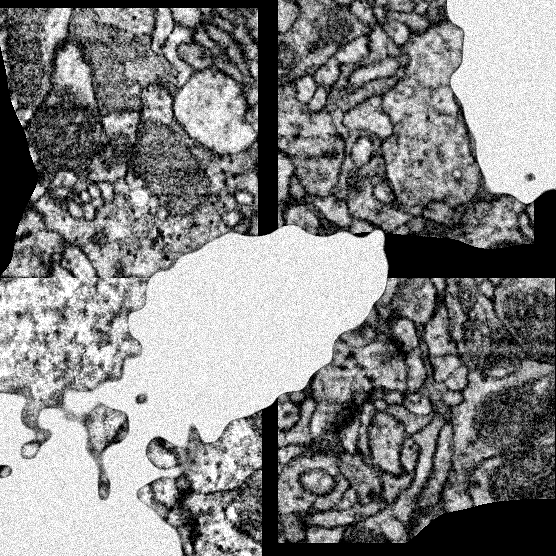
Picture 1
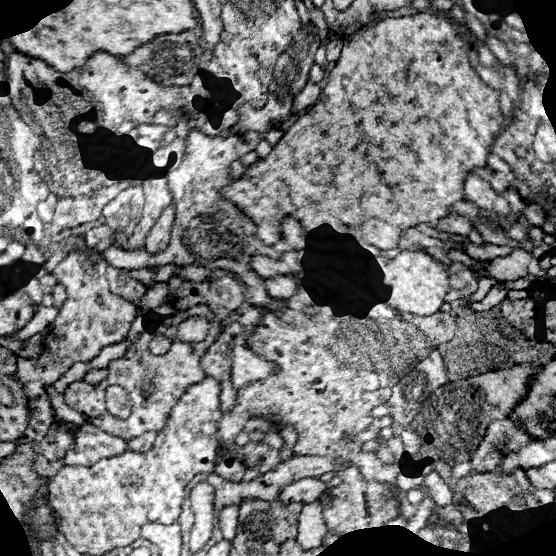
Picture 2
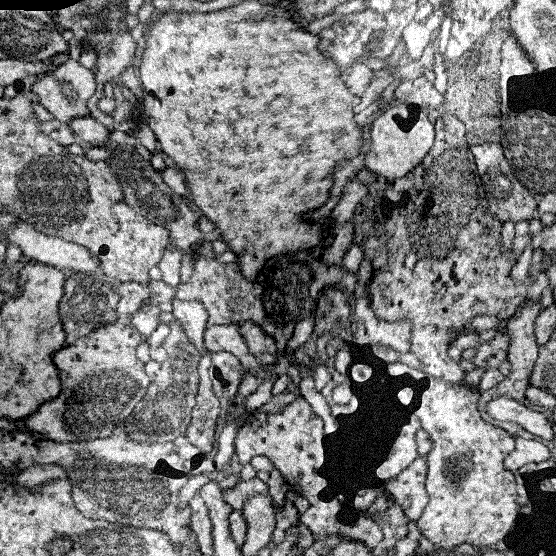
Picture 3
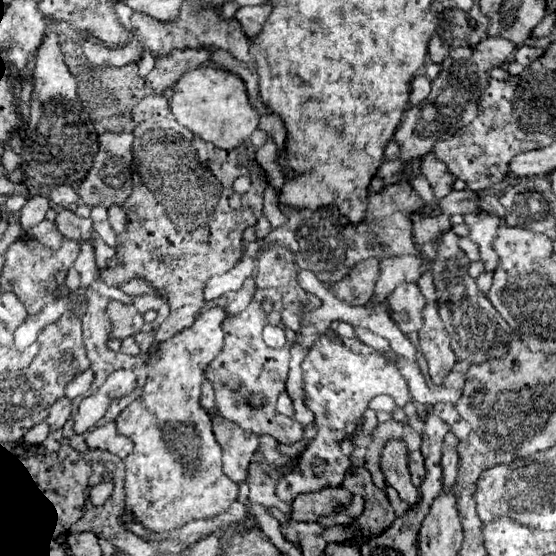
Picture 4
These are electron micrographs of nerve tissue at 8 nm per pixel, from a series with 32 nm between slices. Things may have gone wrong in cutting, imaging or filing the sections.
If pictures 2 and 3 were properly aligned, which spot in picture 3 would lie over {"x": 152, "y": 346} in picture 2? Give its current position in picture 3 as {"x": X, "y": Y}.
{"x": 340, "y": 401}

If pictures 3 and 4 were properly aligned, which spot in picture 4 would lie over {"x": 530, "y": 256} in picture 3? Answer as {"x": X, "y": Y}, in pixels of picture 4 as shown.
{"x": 92, "y": 237}

